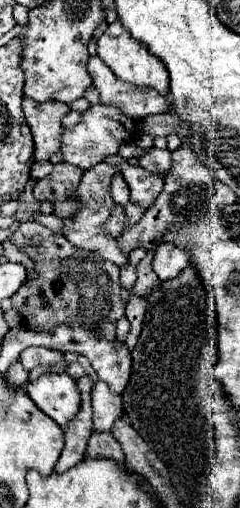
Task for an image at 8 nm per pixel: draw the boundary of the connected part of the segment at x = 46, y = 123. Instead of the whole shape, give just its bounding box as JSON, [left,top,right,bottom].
[22,98,70,160]

